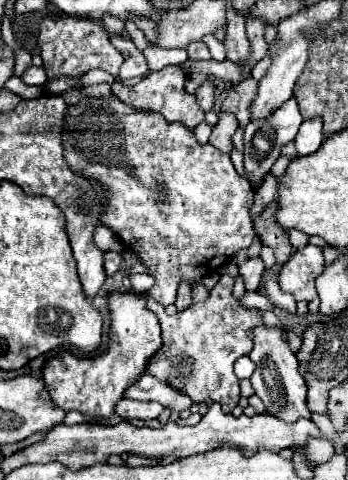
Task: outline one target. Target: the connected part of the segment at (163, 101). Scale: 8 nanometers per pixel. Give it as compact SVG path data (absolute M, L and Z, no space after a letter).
M169 66L165 70L159 70L159 72L151 72L149 76L145 76L139 84L135 86L123 86L121 82L115 82L113 84L113 94L129 104L129 106L135 106L139 110L153 110L153 112L159 112L163 114L163 118L167 122L179 122L179 124L185 124L189 130L195 130L195 126L199 122L203 122L205 118L205 112L199 108L199 104L195 102L195 96L193 94L187 94L185 88L185 74L181 72L179 66Z

